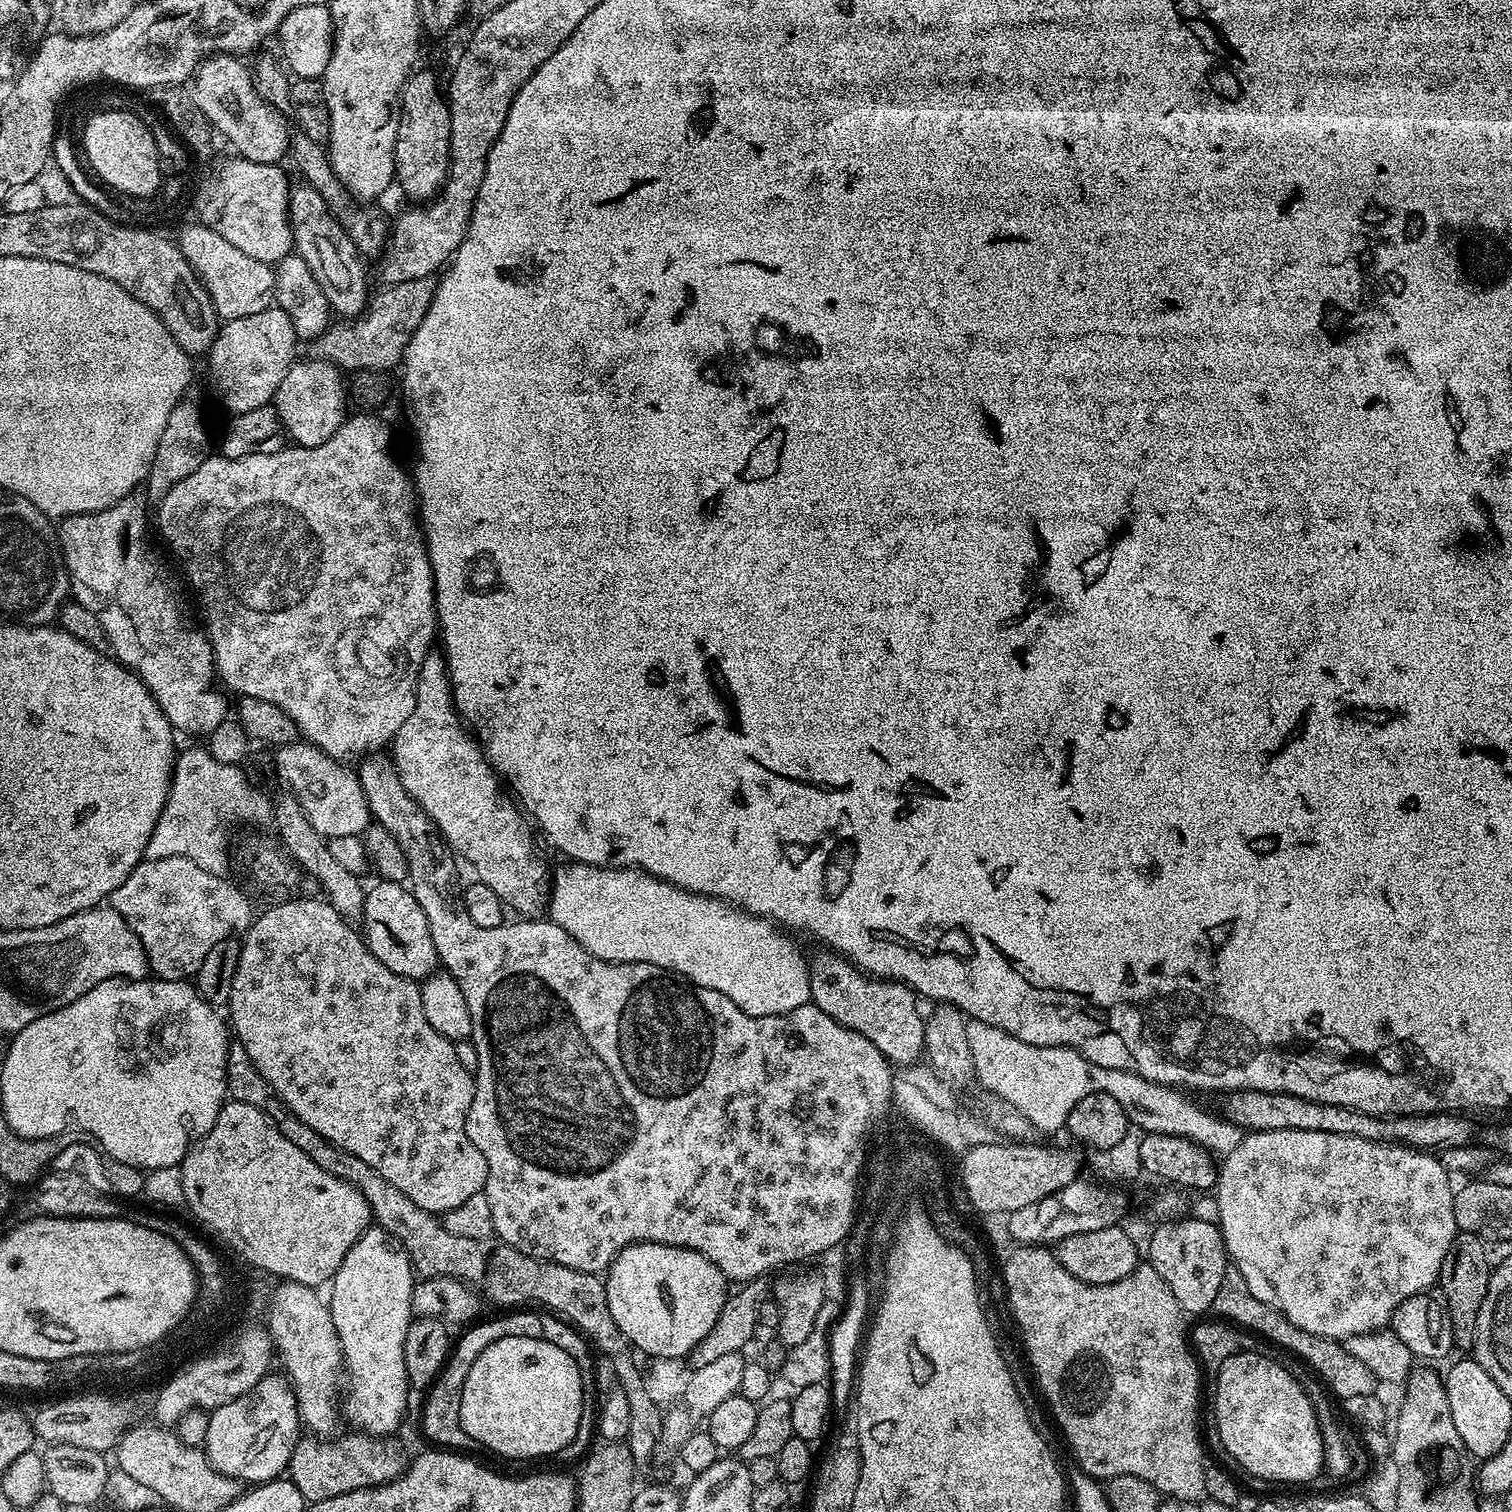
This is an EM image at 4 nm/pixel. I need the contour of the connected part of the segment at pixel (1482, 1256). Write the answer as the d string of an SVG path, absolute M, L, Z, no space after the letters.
M1457 1231L1454 1242L1450 1242L1450 1250L1446 1250L1446 1258L1442 1262L1440 1279L1438 1281L1439 1295L1442 1303L1448 1309L1452 1335L1457 1345L1471 1345L1476 1339L1478 1326L1478 1310L1482 1306L1482 1298L1486 1298L1488 1283L1492 1277L1488 1252L1485 1241L1469 1232Z

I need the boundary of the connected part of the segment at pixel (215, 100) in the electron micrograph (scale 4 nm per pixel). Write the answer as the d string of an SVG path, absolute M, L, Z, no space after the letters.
M213 53L200 62L193 71L190 80L190 95L194 106L202 118L234 148L237 155L244 160L259 164L273 164L279 161L280 156L287 153L290 134L284 130L278 120L275 109L269 106L254 88L253 79L249 76L247 65L244 66L239 57L229 53Z

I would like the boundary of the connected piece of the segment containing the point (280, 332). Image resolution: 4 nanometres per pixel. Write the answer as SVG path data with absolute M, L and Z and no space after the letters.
M275 306L262 311L261 314L228 320L221 325L211 350L206 354L206 361L208 360L210 366L210 386L221 404L229 411L228 413L233 415L246 413L269 404L275 399L277 388L281 385L282 378L285 377L290 367L287 336L290 336L288 315Z

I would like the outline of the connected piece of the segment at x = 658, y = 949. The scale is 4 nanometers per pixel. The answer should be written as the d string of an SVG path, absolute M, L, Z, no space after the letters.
M564 862L560 869L555 869L550 880L550 899L547 901L547 915L562 930L566 930L571 936L579 941L588 952L594 954L600 960L609 960L611 964L633 964L634 962L646 962L654 966L671 968L677 976L682 976L686 980L691 980L693 984L699 984L701 988L718 990L726 994L751 1016L773 1016L789 1012L795 1008L804 1008L807 1000L812 996L812 980L808 977L808 964L804 961L804 956L787 940L785 933L770 920L765 920L759 916L753 916L750 912L745 912L731 903L716 899L715 896L706 896L703 892L688 892L685 888L679 888L677 884L667 884L665 880L660 880L657 876L652 876L649 872L642 872L634 868L600 868L596 864L577 864L575 862Z

